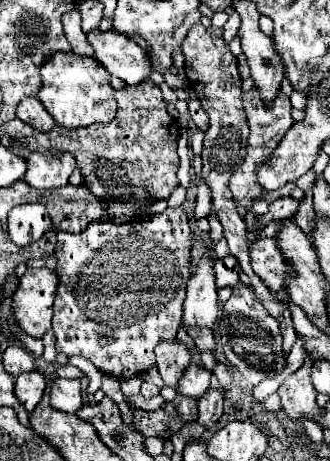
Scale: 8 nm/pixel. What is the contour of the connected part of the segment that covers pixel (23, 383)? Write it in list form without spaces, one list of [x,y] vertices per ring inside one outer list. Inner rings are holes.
[[[22,372],[16,378],[16,398],[20,400],[20,404],[26,408],[26,412],[32,412],[36,408],[36,404],[40,402],[42,394],[44,394],[46,382],[42,372]]]

